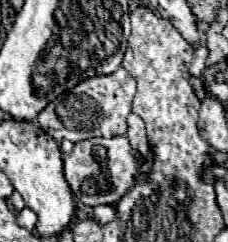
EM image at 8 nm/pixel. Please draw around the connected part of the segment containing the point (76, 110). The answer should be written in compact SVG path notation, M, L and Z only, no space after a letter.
M118 68L114 74L88 78L76 84L72 90L60 94L38 114L36 122L56 142L60 140L82 142L94 136L104 136L104 138L126 136L126 118L132 112L134 92L136 92L134 78L124 68Z

